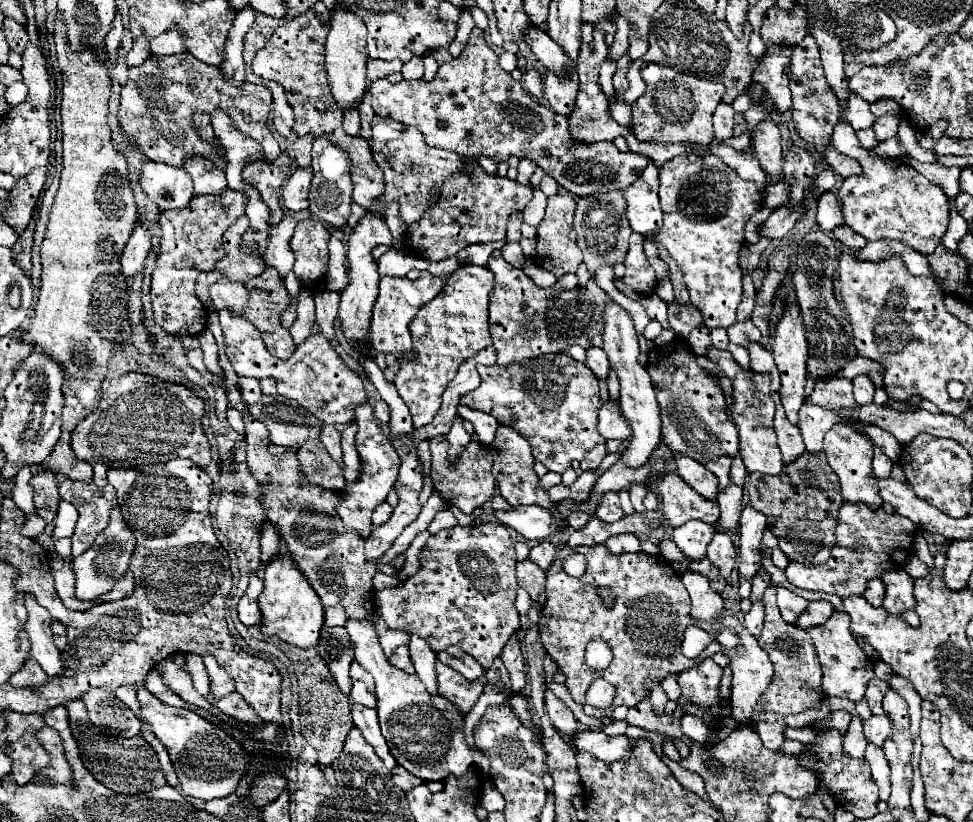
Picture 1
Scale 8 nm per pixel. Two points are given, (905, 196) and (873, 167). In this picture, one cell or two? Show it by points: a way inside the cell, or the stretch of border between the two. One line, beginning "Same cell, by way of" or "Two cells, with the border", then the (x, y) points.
Same cell, by way of (890, 182)

